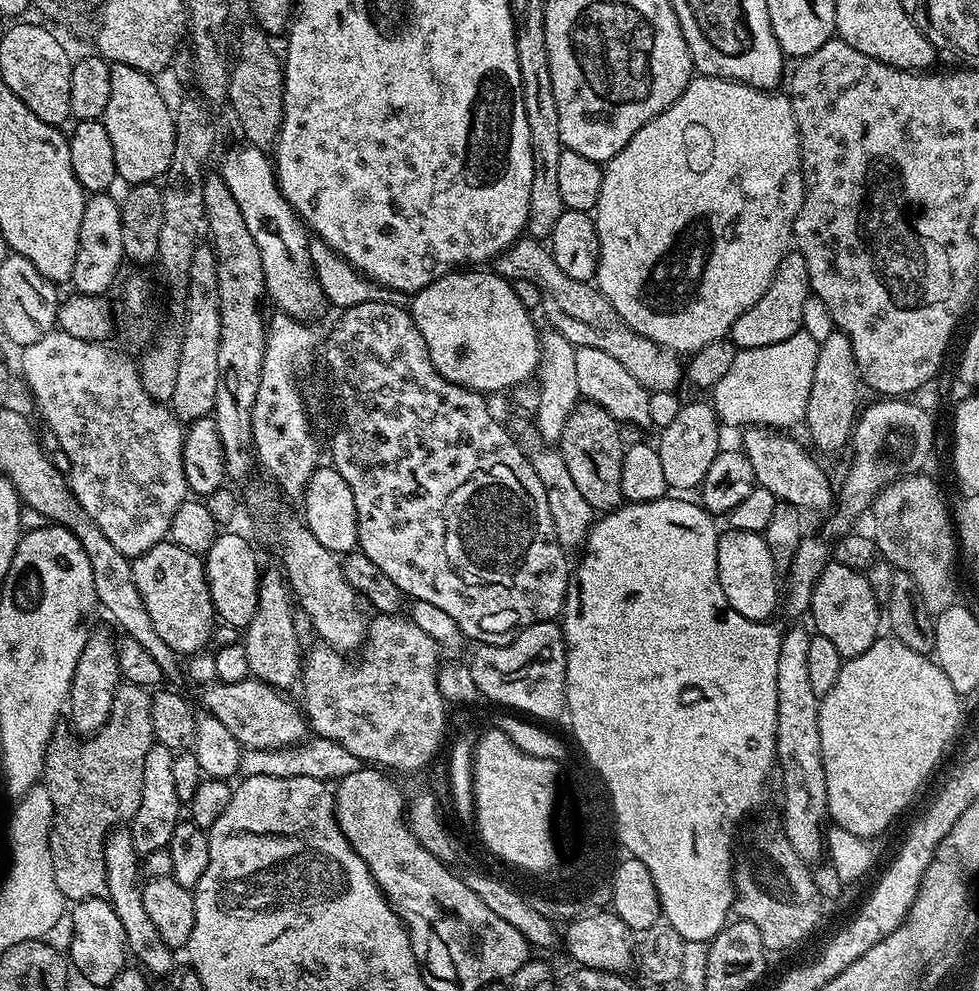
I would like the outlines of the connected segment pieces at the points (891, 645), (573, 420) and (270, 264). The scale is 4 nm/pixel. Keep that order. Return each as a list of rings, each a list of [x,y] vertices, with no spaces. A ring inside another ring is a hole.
[[[878,638],[870,650],[845,659],[840,665],[838,682],[820,700],[828,814],[839,827],[865,838],[878,835],[915,798],[960,724],[961,693],[950,686],[950,678],[946,678],[935,659],[902,646],[895,638],[884,639]]]
[[[584,400],[566,418],[566,426],[558,441],[558,451],[562,462],[566,462],[566,470],[570,470],[570,478],[574,478],[574,486],[582,490],[582,498],[590,502],[590,506],[600,514],[612,511],[625,503],[622,495],[622,458],[626,445],[620,437],[620,424],[602,406],[593,400]]]
[[[243,147],[230,149],[225,154],[224,165],[218,168],[218,172],[224,177],[226,186],[230,186],[230,194],[234,194],[238,210],[242,210],[242,219],[258,246],[258,254],[262,254],[267,295],[271,303],[273,300],[285,316],[293,318],[312,316],[320,307],[325,307],[326,301],[311,262],[308,249],[309,229],[297,216],[290,202],[286,202],[282,190],[276,185],[273,165],[269,157],[268,160],[264,157],[265,149]]]

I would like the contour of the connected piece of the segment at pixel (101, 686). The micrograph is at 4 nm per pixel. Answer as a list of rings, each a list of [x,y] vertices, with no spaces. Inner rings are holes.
[[[93,631],[88,637],[86,646],[82,646],[82,658],[78,658],[78,666],[74,670],[72,689],[68,692],[66,716],[72,719],[70,725],[73,733],[88,738],[100,731],[110,718],[114,706],[114,694],[120,687],[122,679],[119,672],[117,641],[108,632]]]

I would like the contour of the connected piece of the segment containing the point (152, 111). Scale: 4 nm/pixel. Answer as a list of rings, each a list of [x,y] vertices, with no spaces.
[[[112,64],[110,70],[110,102],[106,102],[102,119],[114,146],[117,177],[128,186],[159,181],[174,154],[175,115],[162,98],[160,84],[152,80],[149,73],[134,70],[134,66]]]

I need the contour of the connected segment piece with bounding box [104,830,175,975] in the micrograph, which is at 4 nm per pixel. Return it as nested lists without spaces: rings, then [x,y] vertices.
[[[113,830],[108,833],[104,843],[104,861],[108,883],[107,899],[112,902],[114,914],[118,914],[118,922],[122,922],[122,930],[126,930],[127,951],[131,955],[133,952],[141,960],[139,963],[151,975],[168,973],[174,966],[175,953],[168,944],[162,941],[161,934],[155,929],[154,922],[146,914],[146,906],[142,906],[142,894],[140,893],[142,872],[138,867],[138,853],[131,831]]]

